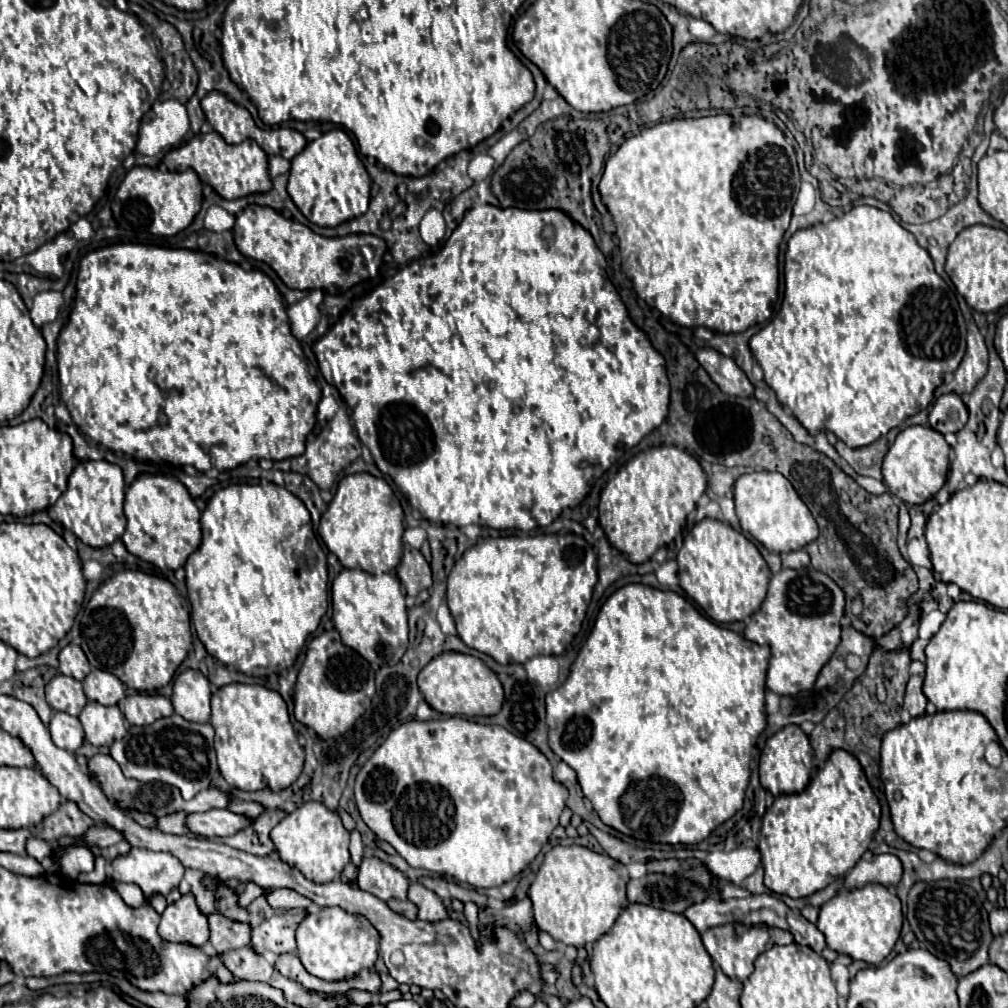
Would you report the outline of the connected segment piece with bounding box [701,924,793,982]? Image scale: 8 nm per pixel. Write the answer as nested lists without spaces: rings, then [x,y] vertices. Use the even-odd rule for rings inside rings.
[[[731,924],[729,928],[717,926],[717,928],[709,928],[701,936],[703,936],[703,944],[705,944],[707,952],[719,964],[723,974],[733,978],[733,972],[735,972],[735,976],[741,982],[747,980],[747,976],[753,972],[753,960],[755,960],[757,954],[769,950],[773,944],[791,944],[793,942],[791,932],[783,932],[781,928],[771,928],[771,926],[763,926],[763,924],[743,926],[743,928],[737,926],[737,924]]]

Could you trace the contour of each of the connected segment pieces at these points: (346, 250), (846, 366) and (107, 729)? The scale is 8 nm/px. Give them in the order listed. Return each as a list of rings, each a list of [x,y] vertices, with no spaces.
[[[251,204],[235,216],[233,238],[239,252],[247,258],[269,264],[277,276],[295,290],[323,290],[329,294],[341,294],[353,284],[377,276],[377,270],[387,252],[385,240],[367,234],[349,234],[343,238],[325,238],[315,234],[311,228],[281,216],[269,206]]]
[[[853,206],[849,212],[845,212],[841,218],[835,218],[827,224],[815,224],[809,228],[797,230],[789,242],[785,252],[785,296],[779,314],[753,336],[753,356],[759,362],[759,366],[765,372],[765,382],[775,390],[777,400],[787,406],[793,416],[811,432],[833,432],[837,438],[841,438],[849,448],[861,448],[877,438],[885,436],[891,428],[899,426],[905,418],[917,414],[919,410],[925,410],[931,400],[935,388],[943,382],[943,376],[947,372],[955,372],[959,366],[963,352],[965,352],[965,320],[959,310],[955,292],[947,286],[947,282],[933,270],[933,260],[925,248],[921,248],[915,240],[915,236],[905,230],[889,212],[883,212],[873,206]]]
[[[87,702],[79,720],[85,730],[85,740],[93,746],[111,746],[127,734],[127,720],[117,706]]]

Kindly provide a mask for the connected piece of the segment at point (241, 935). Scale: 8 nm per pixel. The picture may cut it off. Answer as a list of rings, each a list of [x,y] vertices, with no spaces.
[[[217,912],[209,916],[209,928],[211,928],[209,942],[213,944],[217,954],[249,946],[249,942],[251,942],[251,926],[249,924],[231,920]]]

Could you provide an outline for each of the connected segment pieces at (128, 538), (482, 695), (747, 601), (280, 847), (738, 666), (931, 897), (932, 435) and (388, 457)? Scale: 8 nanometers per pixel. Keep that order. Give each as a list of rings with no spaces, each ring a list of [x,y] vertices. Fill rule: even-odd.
[[[139,474],[125,492],[127,526],[121,536],[125,548],[137,558],[159,566],[161,570],[177,570],[185,564],[191,552],[201,544],[199,508],[187,488],[173,476]]]
[[[453,650],[437,654],[419,672],[419,688],[427,704],[447,716],[493,716],[503,704],[503,686],[495,672],[483,660]]]
[[[703,518],[697,522],[685,536],[676,561],[681,588],[707,612],[711,620],[719,624],[747,620],[759,610],[767,594],[771,570],[761,552],[741,532],[719,520]]]
[[[305,802],[287,814],[271,830],[271,840],[285,864],[301,870],[303,876],[317,884],[337,880],[349,862],[349,832],[341,824],[341,818],[321,802]]]
[[[625,584],[623,588],[615,590],[601,606],[587,642],[579,650],[577,660],[571,664],[567,680],[559,688],[551,690],[545,698],[549,746],[563,762],[567,762],[577,772],[577,780],[581,784],[585,798],[591,800],[593,810],[607,826],[637,840],[663,842],[663,844],[697,844],[705,840],[719,824],[729,820],[743,806],[745,790],[749,784],[751,750],[759,734],[763,732],[767,720],[765,676],[769,656],[771,652],[767,646],[759,646],[727,627],[707,620],[697,612],[697,608],[687,598],[679,596],[677,592],[657,590],[645,584]]]
[[[935,880],[917,882],[909,890],[907,920],[917,936],[921,948],[929,950],[941,960],[947,960],[957,978],[963,978],[981,968],[987,958],[993,934],[989,930],[989,918],[979,894],[959,880]]]
[[[909,426],[901,430],[883,458],[883,482],[891,494],[907,504],[923,504],[933,498],[947,482],[949,444],[931,426]]]
[[[491,204],[473,206],[471,210],[465,212],[465,216],[459,222],[459,226],[453,230],[453,234],[447,238],[447,242],[437,252],[427,254],[427,256],[421,256],[419,260],[411,260],[411,264],[405,264],[395,276],[387,278],[383,284],[379,284],[377,288],[373,288],[363,298],[357,298],[343,312],[343,316],[329,328],[329,332],[325,336],[321,336],[313,344],[313,352],[317,356],[317,362],[319,362],[319,368],[321,368],[323,376],[325,376],[325,380],[329,384],[333,384],[339,390],[341,398],[345,400],[345,404],[351,406],[351,418],[353,418],[357,436],[371,450],[373,462],[377,464],[377,468],[383,474],[389,474],[393,478],[393,482],[397,484],[397,488],[401,490],[401,494],[409,500],[409,504],[415,510],[419,510],[419,514],[423,518],[427,518],[431,522],[453,524],[453,526],[459,526],[459,528],[463,528],[467,524],[477,524],[477,526],[489,526],[489,528],[495,528],[495,530],[515,530],[517,528],[517,530],[529,532],[529,530],[539,528],[539,526],[549,526],[555,518],[559,518],[559,514],[565,508],[573,508],[573,506],[577,506],[585,498],[585,494],[591,488],[595,470],[597,470],[595,464],[599,464],[603,460],[609,460],[609,468],[611,468],[611,464],[615,464],[615,460],[621,458],[627,450],[631,450],[633,446],[637,446],[643,436],[647,436],[653,428],[661,426],[661,422],[667,416],[667,408],[669,408],[669,378],[667,378],[667,372],[665,372],[665,360],[663,360],[663,356],[653,348],[653,344],[649,342],[647,334],[643,330],[639,330],[631,322],[625,304],[621,302],[615,286],[609,282],[609,278],[605,274],[605,256],[597,248],[593,236],[581,224],[573,222],[565,212],[559,212],[557,208],[549,208],[549,210],[543,210],[543,212],[535,212],[535,210],[527,212],[527,210],[519,210],[519,208],[499,208],[499,206],[491,206]],[[545,228],[551,228],[551,234],[549,236],[545,236],[545,232],[543,232]],[[583,462],[587,462],[585,468],[581,466]]]

